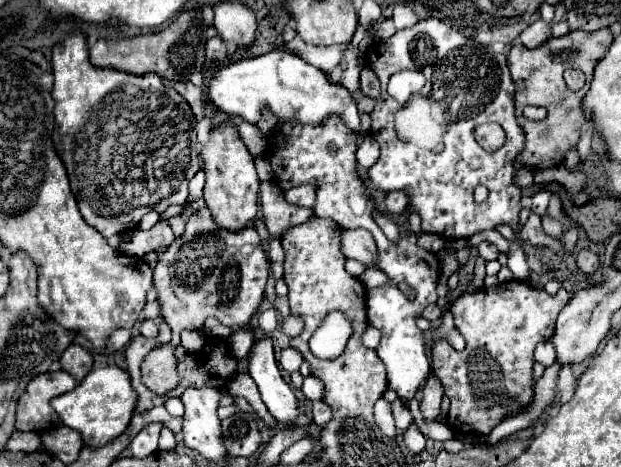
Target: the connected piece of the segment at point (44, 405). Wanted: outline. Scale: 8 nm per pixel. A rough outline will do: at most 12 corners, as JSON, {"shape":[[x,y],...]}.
{"shape":[[63,370],[35,376],[19,398],[17,430],[57,426],[51,398],[75,388]]}

